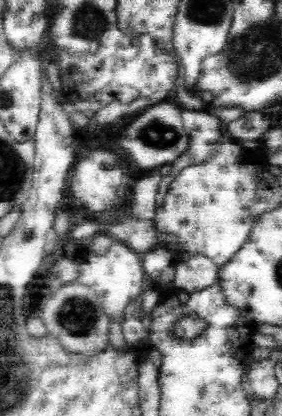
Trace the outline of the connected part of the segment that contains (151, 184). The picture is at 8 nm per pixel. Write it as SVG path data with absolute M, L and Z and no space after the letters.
M150 173L149 177L143 177L132 186L134 202L132 203L132 215L143 219L154 219L155 209L165 190L165 180L160 173Z

